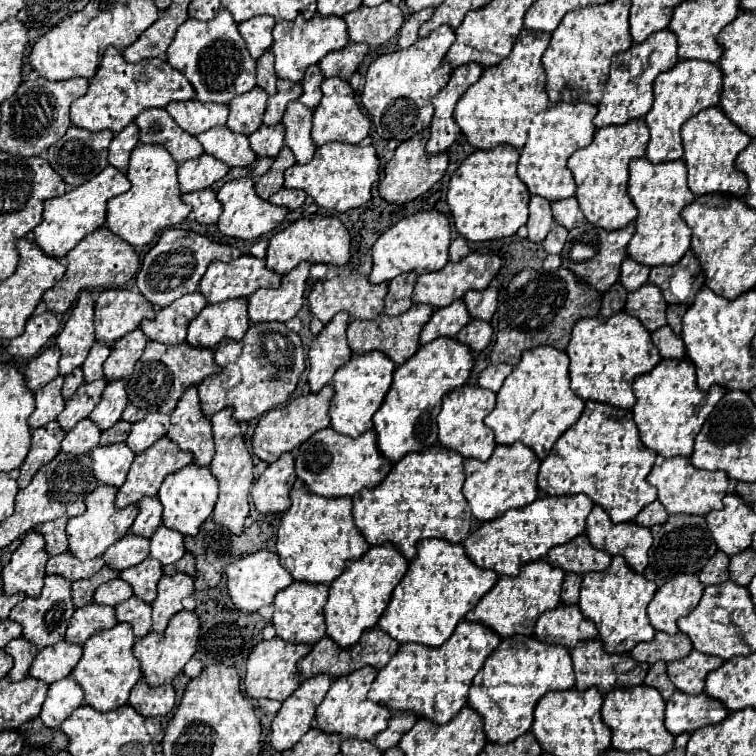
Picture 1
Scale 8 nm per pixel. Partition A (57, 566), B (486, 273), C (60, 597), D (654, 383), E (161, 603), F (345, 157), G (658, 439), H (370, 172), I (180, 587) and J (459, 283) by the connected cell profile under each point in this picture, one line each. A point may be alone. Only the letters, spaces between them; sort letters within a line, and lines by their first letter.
A
B J
C
D G
E I
F H

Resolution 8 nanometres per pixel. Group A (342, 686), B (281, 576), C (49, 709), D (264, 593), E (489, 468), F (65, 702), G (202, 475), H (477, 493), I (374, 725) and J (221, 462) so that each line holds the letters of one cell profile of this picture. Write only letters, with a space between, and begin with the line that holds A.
A I
B D
C F
E H
G
J

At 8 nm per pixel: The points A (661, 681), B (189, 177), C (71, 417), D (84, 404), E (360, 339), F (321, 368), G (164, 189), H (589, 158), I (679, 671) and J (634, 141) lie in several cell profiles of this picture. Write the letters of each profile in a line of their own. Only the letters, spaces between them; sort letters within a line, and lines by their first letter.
A
B
C D
E
F
G
H J
I

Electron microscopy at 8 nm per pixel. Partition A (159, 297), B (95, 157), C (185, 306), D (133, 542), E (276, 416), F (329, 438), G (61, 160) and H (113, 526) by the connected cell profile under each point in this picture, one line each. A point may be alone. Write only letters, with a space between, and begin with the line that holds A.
A
B G
C
D
E
F
H

